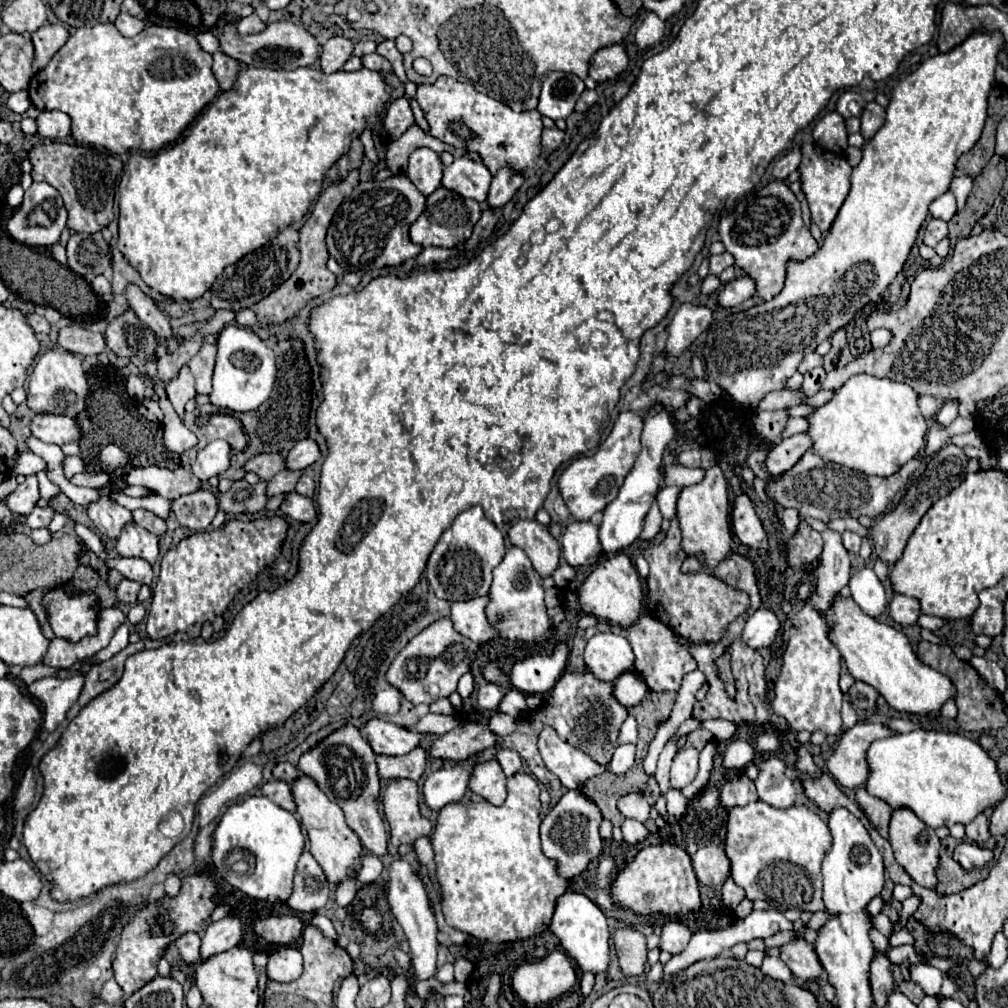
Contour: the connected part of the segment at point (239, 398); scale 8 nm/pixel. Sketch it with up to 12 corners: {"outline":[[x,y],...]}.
{"outline":[[250,328],[220,330],[210,402],[234,412],[270,398],[272,348]]}

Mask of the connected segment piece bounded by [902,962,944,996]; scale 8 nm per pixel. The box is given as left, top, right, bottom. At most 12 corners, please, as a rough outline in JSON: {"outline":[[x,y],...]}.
{"outline":[[902,964],[906,980],[920,984],[924,994],[938,994],[944,974],[934,966]]}

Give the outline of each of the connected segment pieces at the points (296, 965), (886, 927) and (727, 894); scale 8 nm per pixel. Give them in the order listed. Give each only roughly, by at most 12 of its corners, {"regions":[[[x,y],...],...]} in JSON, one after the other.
{"regions":[[[278,948],[266,966],[268,978],[292,982],[302,974],[302,954]],[[882,912],[872,918],[874,928],[884,936],[890,936],[892,922]],[[732,878],[724,882],[724,904],[732,910],[746,898]]]}

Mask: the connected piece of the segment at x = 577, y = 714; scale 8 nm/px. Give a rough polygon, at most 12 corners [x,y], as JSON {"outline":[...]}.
{"outline":[[564,672],[546,704],[528,712],[502,748],[524,756],[550,790],[536,740],[552,726],[560,740],[610,764],[628,712],[614,682]]}

